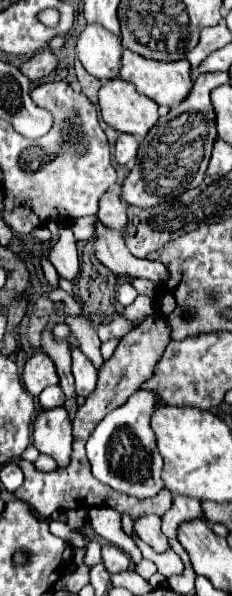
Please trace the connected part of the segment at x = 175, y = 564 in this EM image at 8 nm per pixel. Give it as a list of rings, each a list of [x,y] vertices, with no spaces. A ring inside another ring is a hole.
[[[132,538],[132,540],[134,540],[134,544],[138,546],[138,550],[142,552],[142,556],[148,558],[148,560],[152,560],[152,562],[158,566],[158,572],[160,572],[162,576],[170,578],[172,574],[180,574],[180,572],[182,572],[182,560],[180,560],[180,556],[178,556],[176,552],[172,552],[172,550],[154,552],[146,542],[142,542],[142,540],[138,540],[138,538]]]

